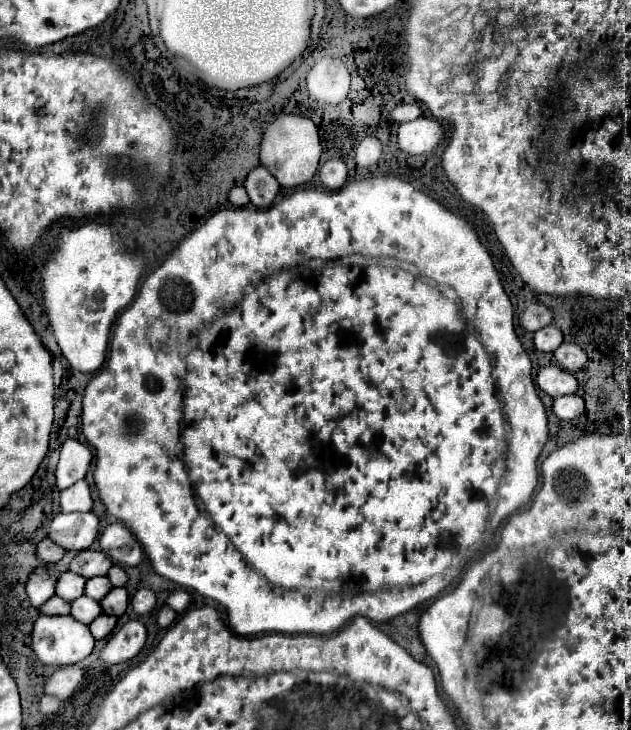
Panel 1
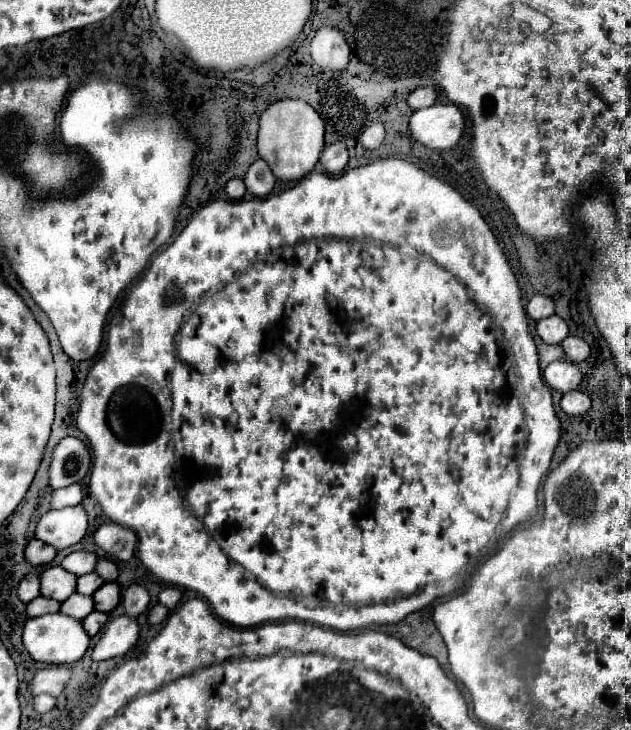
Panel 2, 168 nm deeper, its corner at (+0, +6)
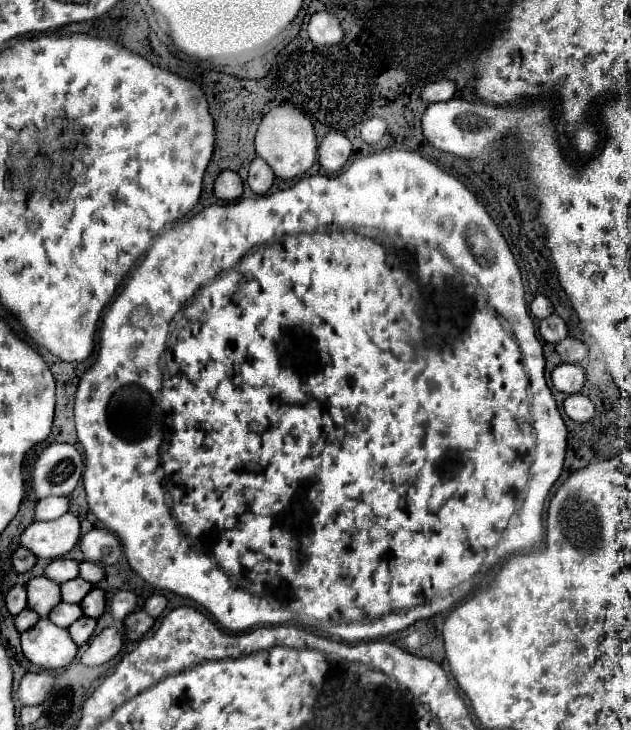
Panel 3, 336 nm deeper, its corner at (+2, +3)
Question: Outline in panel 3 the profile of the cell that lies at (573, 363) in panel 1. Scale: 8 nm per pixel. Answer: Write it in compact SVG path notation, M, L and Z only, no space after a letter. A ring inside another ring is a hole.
M567 337L561 343L557 343L555 351L563 363L583 363L587 357L587 347L573 337Z

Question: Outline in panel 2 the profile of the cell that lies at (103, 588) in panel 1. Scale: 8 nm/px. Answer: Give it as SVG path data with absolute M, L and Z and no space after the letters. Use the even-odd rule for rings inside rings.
M91 572L91 574L77 578L77 592L85 594L85 596L93 596L95 590L99 590L103 584L105 584L105 580L97 572Z

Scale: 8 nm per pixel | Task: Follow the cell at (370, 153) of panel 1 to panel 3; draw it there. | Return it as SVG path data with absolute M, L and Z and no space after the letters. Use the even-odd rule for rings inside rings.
M381 117L367 119L361 125L361 139L367 143L377 143L385 135L385 129L387 129L387 123Z

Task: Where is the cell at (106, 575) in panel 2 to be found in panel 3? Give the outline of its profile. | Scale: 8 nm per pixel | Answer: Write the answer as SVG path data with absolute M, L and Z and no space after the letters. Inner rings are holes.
M83 561L79 563L79 577L89 581L91 585L95 585L99 579L103 579L103 569L95 563L89 563L89 561Z

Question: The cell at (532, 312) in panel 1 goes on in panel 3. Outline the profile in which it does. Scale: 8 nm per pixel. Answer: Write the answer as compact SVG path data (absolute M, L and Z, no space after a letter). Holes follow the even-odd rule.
M537 295L531 303L531 313L537 317L537 319L545 319L553 313L553 305L551 301L545 297L545 295Z

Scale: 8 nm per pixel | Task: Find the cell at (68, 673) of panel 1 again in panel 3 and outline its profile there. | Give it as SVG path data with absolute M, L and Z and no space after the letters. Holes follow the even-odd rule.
M25 673L19 681L17 699L21 705L41 705L51 689L53 689L55 677L51 673Z

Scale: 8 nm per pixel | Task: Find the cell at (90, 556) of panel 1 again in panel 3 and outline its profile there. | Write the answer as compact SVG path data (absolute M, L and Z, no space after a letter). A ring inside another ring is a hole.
M55 559L45 567L43 575L61 585L61 583L71 581L79 575L79 563L71 561L71 559Z

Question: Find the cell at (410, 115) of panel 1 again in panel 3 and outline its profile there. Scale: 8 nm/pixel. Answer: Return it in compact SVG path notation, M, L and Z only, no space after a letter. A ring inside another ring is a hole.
M441 79L441 81L435 81L431 85L427 85L423 91L421 91L421 97L425 101L449 101L453 95L455 95L455 83L453 81L447 81L447 79Z

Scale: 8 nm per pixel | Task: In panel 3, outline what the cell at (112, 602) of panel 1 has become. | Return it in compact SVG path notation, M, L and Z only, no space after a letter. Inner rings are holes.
M91 589L79 605L81 605L85 617L99 619L105 611L105 593L101 589Z

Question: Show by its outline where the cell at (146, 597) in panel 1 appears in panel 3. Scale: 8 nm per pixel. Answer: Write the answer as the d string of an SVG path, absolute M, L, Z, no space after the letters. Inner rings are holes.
M117 591L109 601L109 613L113 619L123 621L129 613L135 611L135 605L137 605L137 597L133 591Z

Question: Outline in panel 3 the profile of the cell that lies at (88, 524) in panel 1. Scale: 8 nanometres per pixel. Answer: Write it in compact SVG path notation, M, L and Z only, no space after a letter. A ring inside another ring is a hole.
M65 513L55 521L37 521L29 525L19 545L29 549L35 557L57 559L73 549L79 539L79 519L73 513Z

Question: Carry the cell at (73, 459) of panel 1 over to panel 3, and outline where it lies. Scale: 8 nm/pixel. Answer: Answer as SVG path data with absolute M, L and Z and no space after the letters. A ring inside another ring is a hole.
M51 443L41 455L37 455L33 463L33 491L37 499L45 499L49 495L61 495L67 497L79 483L83 471L83 459L79 451L73 445L67 443Z

